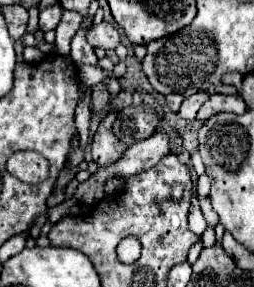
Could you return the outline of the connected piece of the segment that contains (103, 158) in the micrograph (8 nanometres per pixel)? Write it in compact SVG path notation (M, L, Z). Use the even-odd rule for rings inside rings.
M109 112L101 124L99 124L99 130L95 132L93 136L93 144L91 144L91 154L93 154L93 162L97 166L109 166L113 162L117 162L127 146L123 142L119 142L113 134L113 120L117 118L117 112Z

